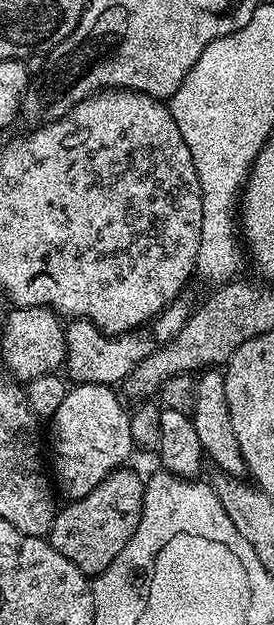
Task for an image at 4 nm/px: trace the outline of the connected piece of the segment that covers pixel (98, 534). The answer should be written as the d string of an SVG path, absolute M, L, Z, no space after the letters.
M128 468L115 470L89 496L76 498L66 503L67 507L60 509L56 513L49 541L51 547L65 560L77 564L81 573L94 576L99 574L113 560L117 560L117 552L129 544L129 536L137 532L137 524L141 520L141 508L143 507L144 479L138 478L133 471Z

